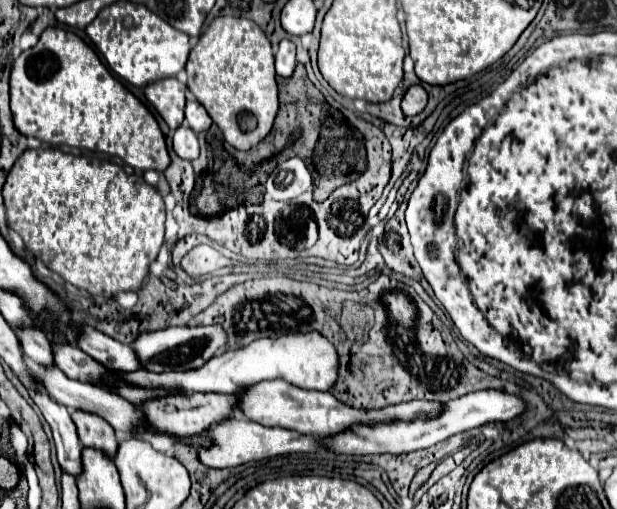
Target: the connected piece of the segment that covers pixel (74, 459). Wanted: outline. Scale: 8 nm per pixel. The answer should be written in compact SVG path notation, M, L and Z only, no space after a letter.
M34 385L28 387L28 393L52 429L60 467L76 477L76 473L80 473L80 467L82 467L80 463L82 443L76 435L76 425L72 423L68 409L56 403L48 393L38 391Z

